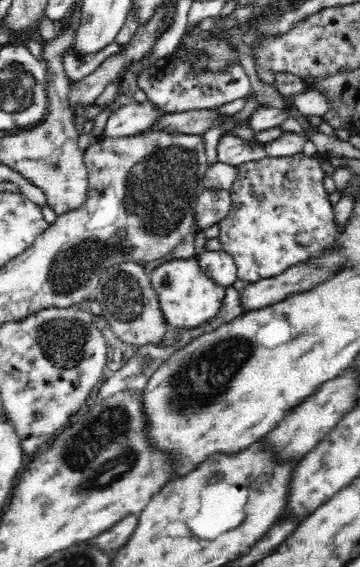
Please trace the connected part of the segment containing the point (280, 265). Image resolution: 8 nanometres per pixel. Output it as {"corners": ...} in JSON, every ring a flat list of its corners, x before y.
{"corners":[[303,151,293,156,263,157,261,160,249,161,237,167,237,176,231,189,231,210,218,222,220,227,221,249,231,255,237,267,239,282,258,283,265,278,278,276,291,266,305,263,315,258,336,243,341,229,335,221,335,210,325,189,325,171,323,162,331,156,317,152,307,155]]}

